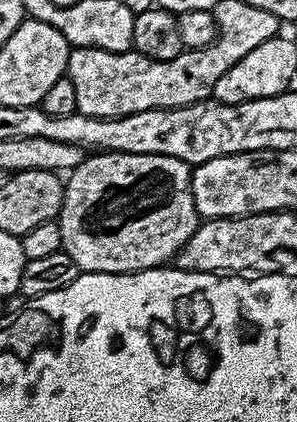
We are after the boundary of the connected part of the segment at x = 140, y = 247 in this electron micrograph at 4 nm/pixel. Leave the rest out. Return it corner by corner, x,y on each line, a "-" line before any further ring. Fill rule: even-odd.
125,151
89,154
67,176
58,222
62,233
62,250
70,257
74,257
74,265
78,265
81,272
93,271
107,275
131,275
133,271
148,271
152,267
163,267
171,264
202,222
199,213
196,212
194,197
192,196
192,167
183,163
178,157
166,157
165,155
135,155

